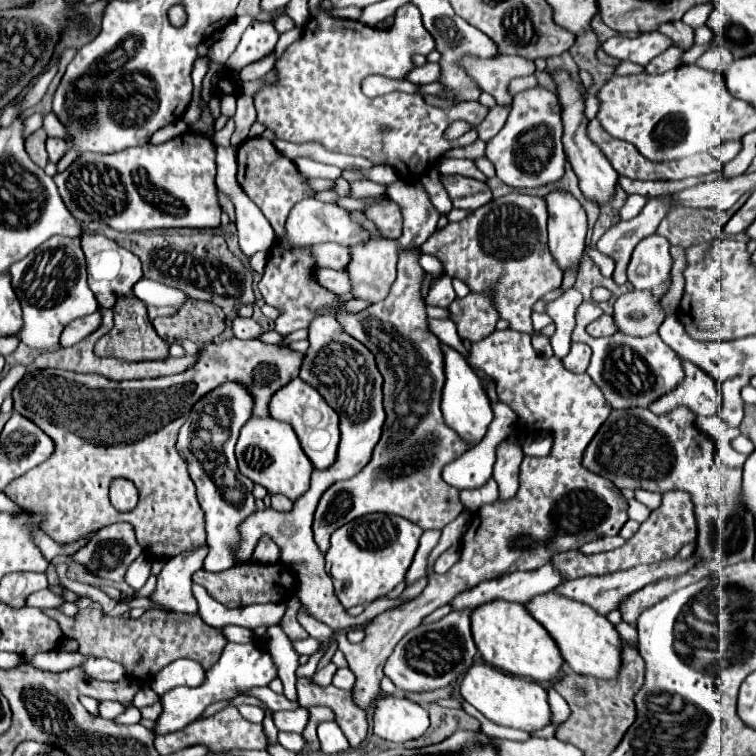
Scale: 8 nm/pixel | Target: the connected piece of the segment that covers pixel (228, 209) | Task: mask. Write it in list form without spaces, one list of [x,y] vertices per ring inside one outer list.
[[[219,192],[219,206],[221,206],[221,210],[229,216],[229,222],[235,224],[235,206],[233,206],[231,198],[229,198],[227,194],[223,194],[223,192]]]

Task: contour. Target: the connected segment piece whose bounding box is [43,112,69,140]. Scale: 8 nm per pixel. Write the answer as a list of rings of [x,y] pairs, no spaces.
[[[53,112],[47,114],[47,118],[45,118],[45,122],[43,122],[43,128],[45,128],[47,136],[57,136],[57,138],[63,138],[63,140],[69,136],[69,134],[67,134],[67,128],[59,122],[59,118],[57,118]]]

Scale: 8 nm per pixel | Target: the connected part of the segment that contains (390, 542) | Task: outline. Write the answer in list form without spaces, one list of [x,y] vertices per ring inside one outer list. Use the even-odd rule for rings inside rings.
[[[365,514],[357,520],[347,522],[339,530],[335,530],[331,534],[331,548],[325,554],[325,570],[333,580],[335,594],[339,598],[339,602],[345,608],[351,608],[351,606],[357,606],[357,604],[367,606],[373,600],[377,600],[379,596],[389,594],[399,582],[403,582],[405,572],[411,566],[413,554],[419,546],[421,534],[423,534],[423,530],[417,524],[413,524],[413,522],[409,522],[401,516],[391,516],[391,514]]]

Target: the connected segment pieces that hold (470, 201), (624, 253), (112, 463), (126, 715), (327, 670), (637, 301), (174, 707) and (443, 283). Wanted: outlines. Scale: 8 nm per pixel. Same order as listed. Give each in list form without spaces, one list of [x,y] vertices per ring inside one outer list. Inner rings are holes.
[[[443,176],[443,184],[445,184],[445,190],[449,192],[453,208],[475,210],[493,198],[491,188],[485,182],[479,182],[473,178]]]
[[[647,198],[647,204],[639,216],[635,216],[629,222],[617,222],[595,244],[599,252],[611,256],[617,262],[615,272],[613,272],[615,284],[627,282],[625,270],[627,270],[627,262],[629,262],[629,256],[631,256],[635,244],[641,242],[643,238],[651,236],[657,230],[659,220],[661,218],[657,216],[657,198]]]
[[[231,338],[225,342],[209,342],[201,346],[199,358],[191,368],[163,378],[115,382],[97,374],[77,374],[53,368],[37,370],[35,374],[27,372],[23,380],[13,388],[13,408],[37,424],[53,440],[55,450],[49,460],[11,482],[5,494],[21,510],[43,512],[43,532],[49,534],[55,542],[75,542],[93,530],[113,523],[129,522],[135,528],[137,542],[155,558],[171,558],[191,546],[199,546],[205,542],[203,510],[199,510],[195,486],[187,474],[187,462],[183,462],[175,448],[181,424],[187,420],[191,406],[203,394],[207,394],[207,390],[215,390],[227,380],[237,380],[251,388],[255,398],[253,416],[267,418],[271,396],[299,374],[301,360],[303,354],[289,348],[263,344],[259,340]],[[115,478],[127,478],[139,490],[139,502],[131,512],[117,512],[109,502],[109,486]]]
[[[129,706],[125,712],[121,712],[117,718],[113,718],[113,722],[115,724],[123,724],[123,726],[127,726],[127,724],[137,724],[141,720],[141,712],[137,710],[137,708],[133,708],[133,706]]]
[[[327,664],[325,668],[317,670],[313,678],[315,678],[315,682],[319,682],[321,686],[327,686],[327,684],[331,684],[331,678],[333,678],[333,672],[335,672],[335,666],[333,666],[333,664]]]
[[[633,290],[623,294],[615,302],[615,322],[621,332],[627,334],[653,334],[661,326],[667,310],[663,310],[659,298],[651,298],[651,294]]]
[[[255,640],[251,644],[229,642],[223,648],[217,664],[213,664],[213,668],[209,668],[205,672],[203,684],[199,684],[197,688],[173,688],[173,690],[169,690],[167,694],[161,696],[163,714],[157,720],[155,734],[167,734],[167,732],[175,732],[179,728],[185,728],[205,710],[205,706],[209,706],[213,702],[223,702],[223,700],[229,702],[235,696],[249,692],[251,688],[269,686],[275,678],[277,678],[277,666],[275,666],[275,662],[273,662],[273,658],[271,658],[263,640]]]
[[[441,276],[431,288],[429,288],[429,296],[427,296],[427,304],[431,306],[441,306],[445,308],[447,304],[451,304],[451,300],[455,300],[455,290],[451,286],[451,278]]]

